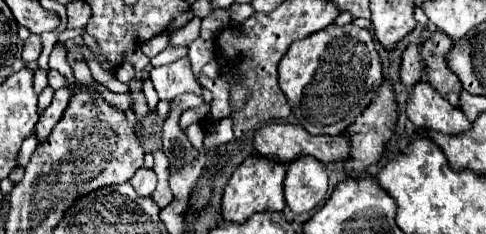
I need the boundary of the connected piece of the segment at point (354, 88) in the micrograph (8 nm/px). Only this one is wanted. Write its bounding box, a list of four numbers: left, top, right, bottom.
[278,24,384,136]

